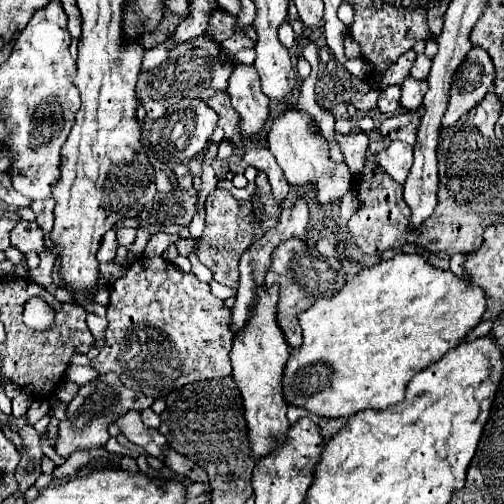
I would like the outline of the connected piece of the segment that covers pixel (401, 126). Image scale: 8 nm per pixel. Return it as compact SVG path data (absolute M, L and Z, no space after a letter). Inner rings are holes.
M418 108L414 112L390 116L380 124L380 134L390 140L402 140L406 144L414 144L420 116L422 116L422 108Z

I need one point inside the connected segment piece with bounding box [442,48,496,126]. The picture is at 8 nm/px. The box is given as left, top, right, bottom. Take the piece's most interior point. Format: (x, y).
(475, 75)

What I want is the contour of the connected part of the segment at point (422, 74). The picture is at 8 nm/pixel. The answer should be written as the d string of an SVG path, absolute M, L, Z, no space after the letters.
M418 54L416 62L414 62L412 70L410 70L410 76L418 78L418 80L426 78L426 76L428 76L428 72L430 72L430 64L432 64L432 62L430 62L430 58L428 58L426 54Z

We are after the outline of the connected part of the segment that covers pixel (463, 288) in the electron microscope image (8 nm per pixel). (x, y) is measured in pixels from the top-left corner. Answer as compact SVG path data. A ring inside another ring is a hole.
M396 254L376 266L364 268L332 298L318 300L310 310L298 316L304 342L290 354L284 370L284 396L288 404L304 406L326 418L352 416L360 410L382 410L404 398L410 378L456 348L472 328L476 328L486 310L486 292L474 286L468 276L456 276L450 270L432 266L420 254Z

